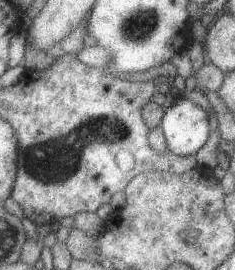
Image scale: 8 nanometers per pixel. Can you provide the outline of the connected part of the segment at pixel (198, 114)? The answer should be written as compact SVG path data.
M184 97L165 108L163 131L171 152L180 156L197 153L211 135L209 113Z

